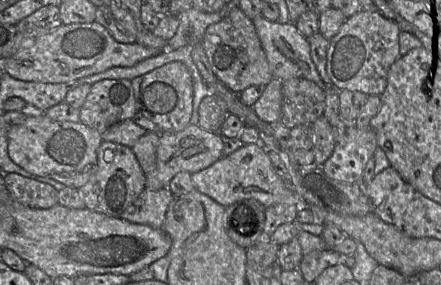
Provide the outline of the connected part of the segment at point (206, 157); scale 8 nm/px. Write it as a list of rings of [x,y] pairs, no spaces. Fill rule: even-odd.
[[[191,124],[179,132],[160,132],[156,168],[146,175],[145,188],[148,190],[166,188],[177,173],[186,171],[192,174],[212,165],[223,156],[221,136],[220,133],[211,133]]]

